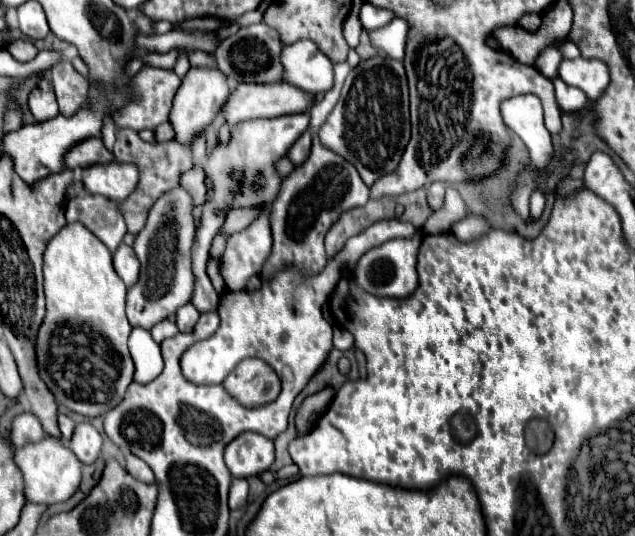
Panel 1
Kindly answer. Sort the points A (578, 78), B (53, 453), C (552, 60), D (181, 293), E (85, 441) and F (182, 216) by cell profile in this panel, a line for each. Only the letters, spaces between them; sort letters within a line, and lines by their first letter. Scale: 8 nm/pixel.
A
B
C
D F
E

